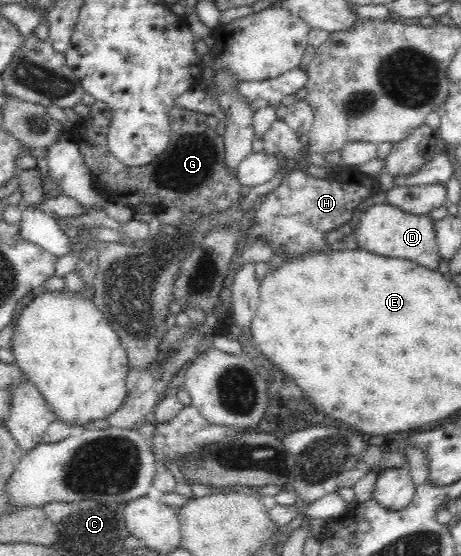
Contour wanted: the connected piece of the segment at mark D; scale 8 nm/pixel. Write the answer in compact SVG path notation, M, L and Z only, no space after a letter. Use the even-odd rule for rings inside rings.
M385 201L374 203L361 213L358 226L351 231L351 234L360 249L376 255L410 260L428 269L436 270L444 268L444 263L438 254L434 222L429 214L406 213L403 209L398 209Z

